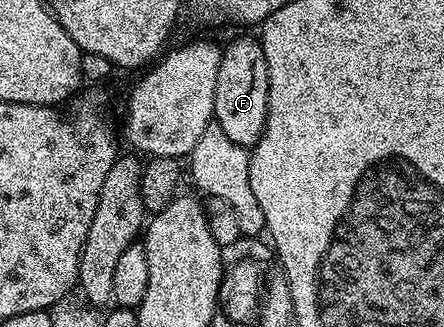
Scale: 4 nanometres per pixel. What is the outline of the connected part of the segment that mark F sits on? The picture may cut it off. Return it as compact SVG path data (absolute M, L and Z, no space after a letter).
M240 36L228 45L223 45L218 66L218 82L214 86L214 123L222 126L222 130L246 149L255 148L260 136L264 133L268 117L268 67L266 54L262 50L259 39Z

